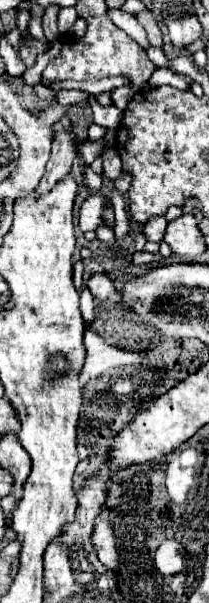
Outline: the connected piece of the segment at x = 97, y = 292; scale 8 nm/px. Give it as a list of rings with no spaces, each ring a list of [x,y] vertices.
[[[93,274],[87,282],[87,288],[91,290],[91,294],[97,302],[105,302],[115,292],[115,286],[107,274]]]

